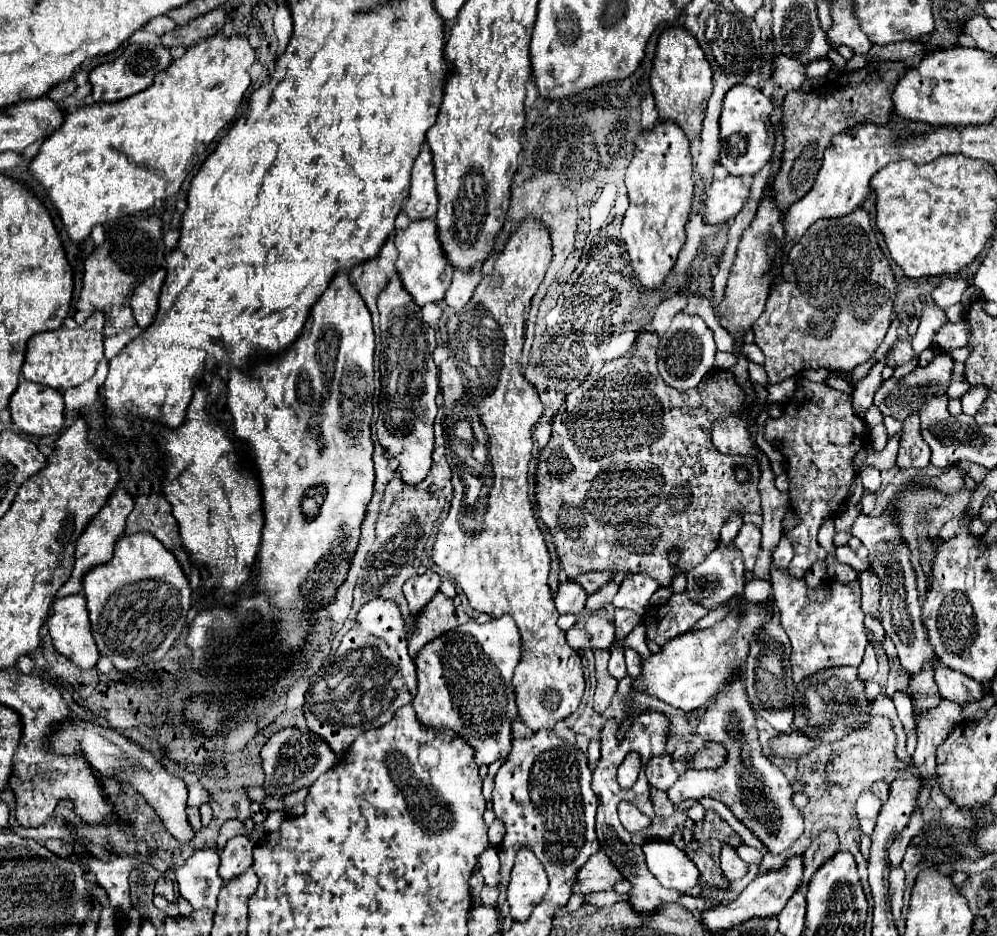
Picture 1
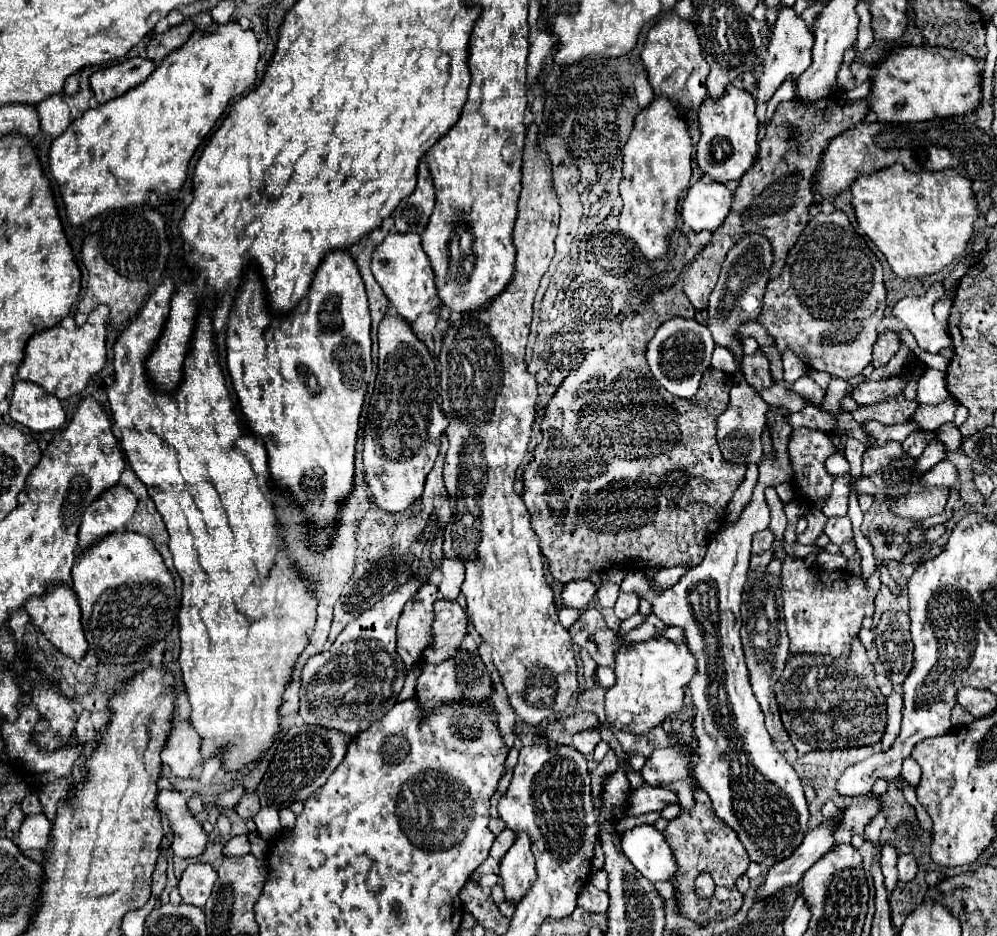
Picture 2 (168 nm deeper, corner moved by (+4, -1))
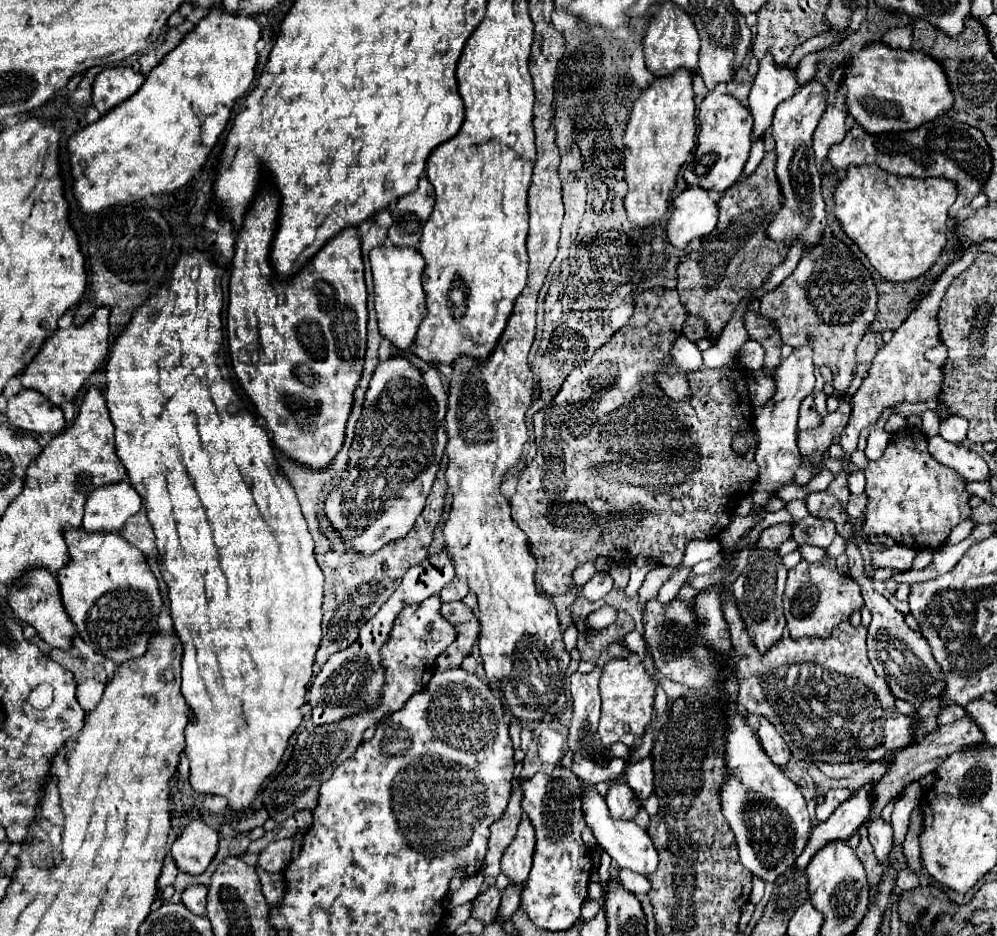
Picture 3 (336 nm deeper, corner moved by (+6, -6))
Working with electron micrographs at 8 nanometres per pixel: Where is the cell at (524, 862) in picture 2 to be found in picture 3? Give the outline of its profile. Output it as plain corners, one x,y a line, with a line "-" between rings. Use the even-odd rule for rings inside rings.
528,821
518,825
518,833
514,841
502,855
502,873
510,879
510,883
526,883
534,853
534,829

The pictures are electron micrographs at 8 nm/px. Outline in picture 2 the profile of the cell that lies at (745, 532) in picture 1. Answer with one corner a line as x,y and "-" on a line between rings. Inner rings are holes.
764,530
764,532
754,534
754,540
752,540
752,554
762,554
764,550
770,550
770,548
772,548
772,542
774,542
772,530

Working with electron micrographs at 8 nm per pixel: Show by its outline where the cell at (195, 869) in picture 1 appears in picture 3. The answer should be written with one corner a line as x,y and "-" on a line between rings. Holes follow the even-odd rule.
188,885
184,889
184,893
182,893
182,903
194,915
204,915
204,911
206,911
206,895
208,895
206,885

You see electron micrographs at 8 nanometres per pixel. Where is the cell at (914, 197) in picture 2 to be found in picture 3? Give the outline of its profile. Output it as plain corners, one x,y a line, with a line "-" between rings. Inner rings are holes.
878,165
850,167
846,177
838,183
834,193
834,215
840,219
846,235
866,253
876,271
894,283
904,283
922,277
930,271
930,267
940,259
942,251
948,245
948,207
958,197
958,185
944,177
900,177
894,173
886,173

